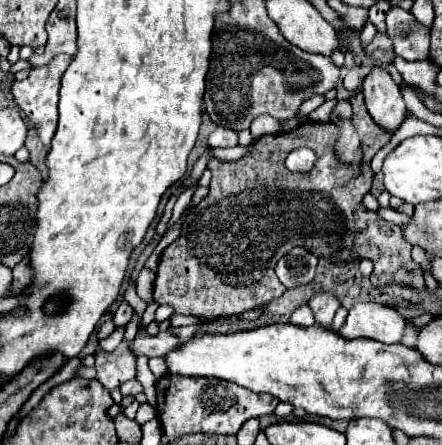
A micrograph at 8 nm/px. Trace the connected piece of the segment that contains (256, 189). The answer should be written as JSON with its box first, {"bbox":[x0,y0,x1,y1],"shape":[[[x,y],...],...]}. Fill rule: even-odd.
{"bbox":[154,93,424,319],"shape":[[[362,93],[350,99],[354,107],[354,127],[362,137],[362,175],[354,175],[354,169],[348,165],[338,163],[334,157],[334,141],[338,139],[338,127],[330,123],[312,123],[306,121],[298,129],[290,133],[266,135],[262,137],[244,157],[238,161],[220,161],[210,157],[207,168],[212,171],[210,193],[202,199],[202,203],[192,209],[186,217],[184,229],[180,239],[168,245],[162,253],[158,273],[156,273],[156,287],[154,287],[154,301],[168,303],[174,307],[174,313],[180,315],[194,315],[200,319],[218,319],[240,315],[248,309],[256,309],[266,305],[268,301],[280,297],[286,289],[278,281],[274,269],[270,265],[278,263],[278,257],[286,255],[292,247],[306,247],[312,249],[316,257],[334,259],[334,263],[348,263],[356,257],[368,257],[374,261],[374,285],[384,283],[406,283],[414,289],[424,289],[424,277],[420,265],[416,265],[410,257],[410,245],[402,239],[402,227],[390,225],[382,221],[374,211],[368,211],[362,205],[362,197],[370,191],[374,173],[370,169],[372,157],[390,141],[390,133],[378,129],[364,107]],[[296,147],[310,147],[318,155],[318,163],[308,173],[292,173],[284,167],[286,155]]]}

